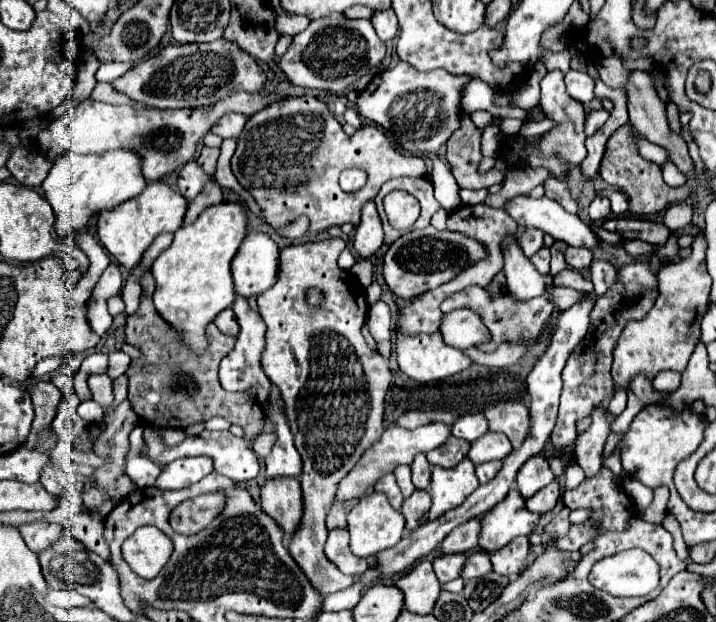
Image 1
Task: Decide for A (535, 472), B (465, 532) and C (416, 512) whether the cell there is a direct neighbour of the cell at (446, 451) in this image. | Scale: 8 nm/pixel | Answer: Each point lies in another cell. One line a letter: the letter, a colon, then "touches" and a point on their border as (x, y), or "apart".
A: apart
B: apart
C: apart

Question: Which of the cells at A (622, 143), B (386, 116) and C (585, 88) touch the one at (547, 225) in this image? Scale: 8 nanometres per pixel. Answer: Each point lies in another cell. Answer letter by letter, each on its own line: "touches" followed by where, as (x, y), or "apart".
A: apart
B: apart
C: apart

